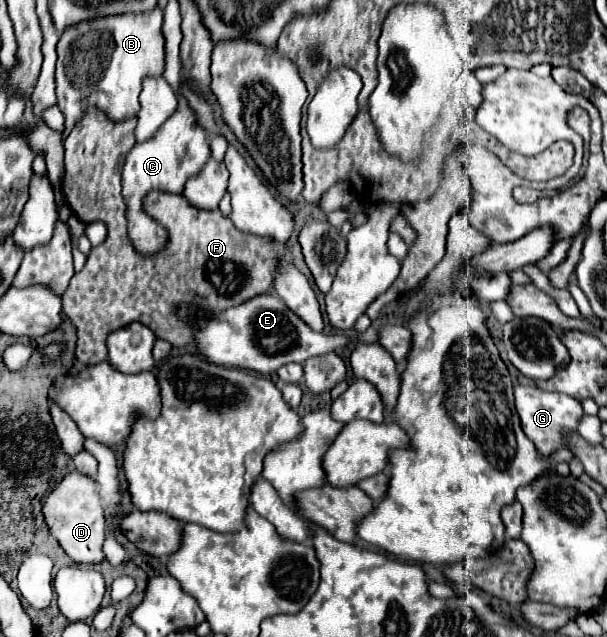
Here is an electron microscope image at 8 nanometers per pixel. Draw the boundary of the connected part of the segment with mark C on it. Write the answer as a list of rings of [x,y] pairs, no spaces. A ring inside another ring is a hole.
[[[180,104],[176,112],[158,128],[158,132],[142,144],[136,144],[128,156],[122,170],[124,182],[124,198],[128,204],[128,222],[130,222],[130,240],[134,240],[140,254],[160,252],[168,240],[168,232],[160,224],[156,224],[150,216],[142,212],[142,198],[150,190],[162,192],[182,192],[186,180],[200,172],[210,156],[206,130],[196,124],[196,114],[188,104]]]

